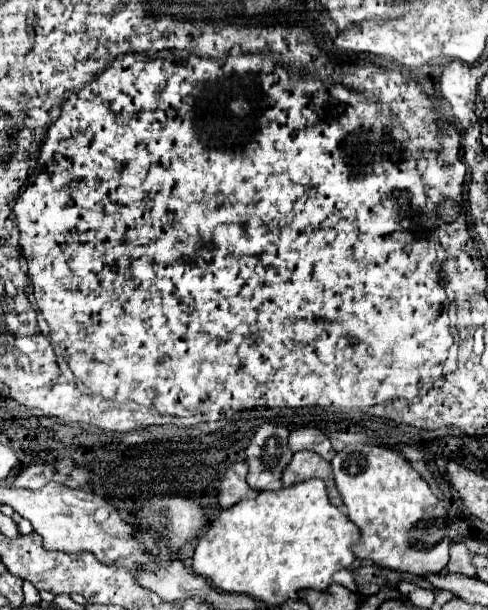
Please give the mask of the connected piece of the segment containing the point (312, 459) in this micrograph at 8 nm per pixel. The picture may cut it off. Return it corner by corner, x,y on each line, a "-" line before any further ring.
296,452
290,460
290,464
284,468
282,472
282,484
284,486
292,486
296,482
304,482
308,478
322,478
326,482
328,488
328,498
334,506
340,506
340,494
334,486
334,476
332,476
332,466
328,460
320,458
316,452

